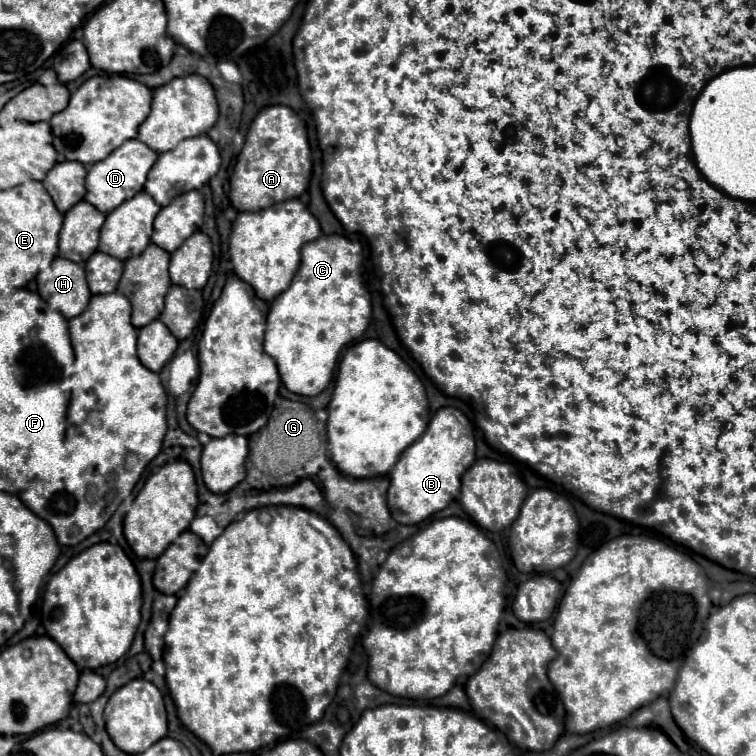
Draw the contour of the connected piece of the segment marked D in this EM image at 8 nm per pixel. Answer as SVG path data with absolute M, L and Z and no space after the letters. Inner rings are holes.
M128 140L120 148L116 148L108 158L96 162L86 178L86 200L96 206L102 214L112 212L118 208L124 200L130 200L134 194L138 194L144 188L148 170L154 166L158 160L158 154L150 150L144 142L140 140Z

